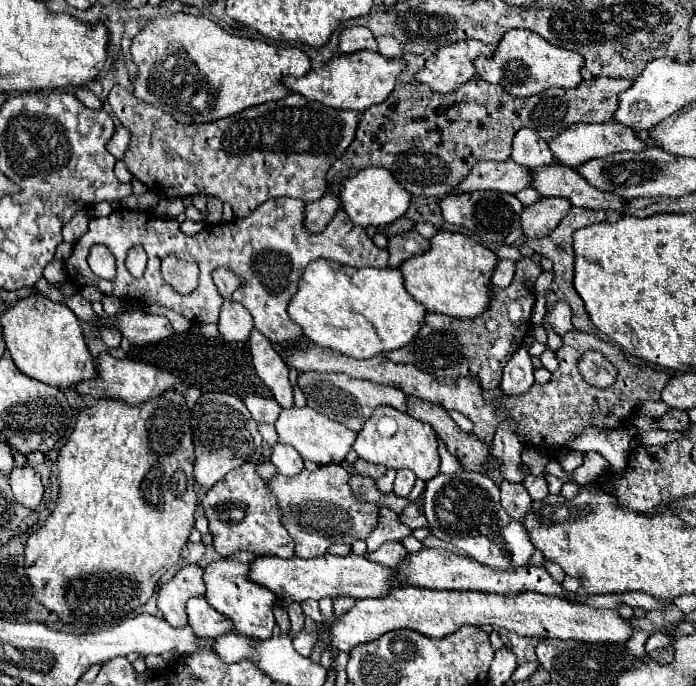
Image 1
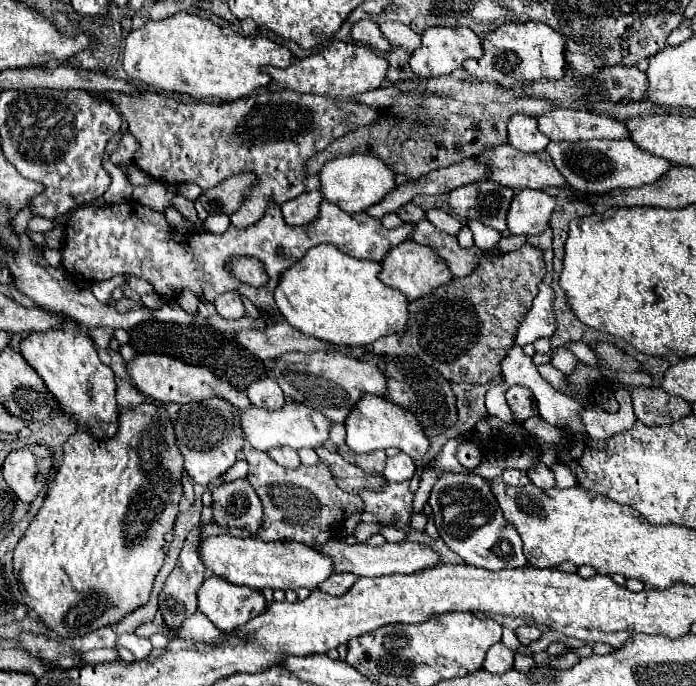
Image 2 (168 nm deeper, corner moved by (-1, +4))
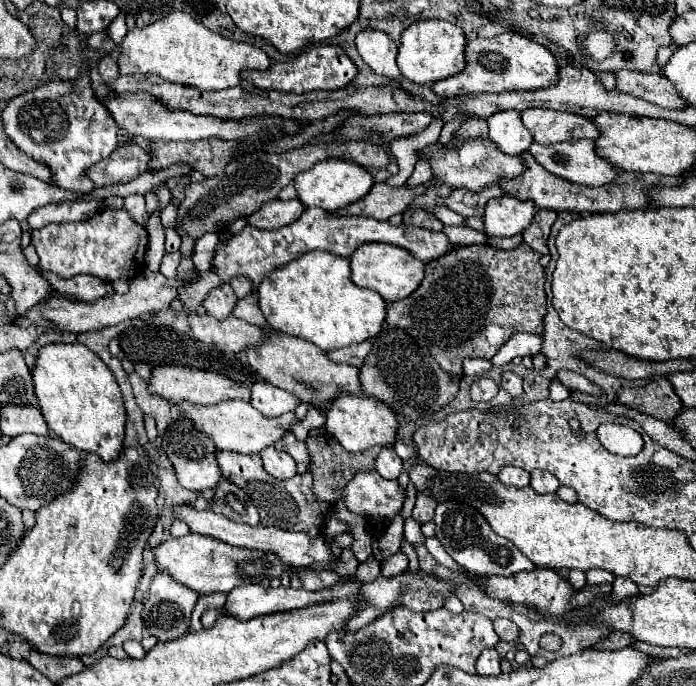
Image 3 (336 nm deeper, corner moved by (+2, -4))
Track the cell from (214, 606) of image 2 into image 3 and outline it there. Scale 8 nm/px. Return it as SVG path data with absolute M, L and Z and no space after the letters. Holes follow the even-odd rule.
M351 582L351 584L339 584L335 588L329 590L319 590L319 592L309 592L305 588L301 590L293 590L293 588L265 588L265 586L253 586L253 584L245 584L245 586L237 586L227 594L227 602L221 608L223 616L237 616L237 620L249 620L253 616L265 616L265 614L275 614L275 612L285 612L285 610L295 610L295 608L307 608L311 604L323 604L329 602L333 598L343 598L343 600L353 600L359 592L359 582Z

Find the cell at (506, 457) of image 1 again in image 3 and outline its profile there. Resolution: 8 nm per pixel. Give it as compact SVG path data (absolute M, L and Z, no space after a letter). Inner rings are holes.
M505 372L501 388L507 390L513 400L517 400L517 398L523 396L523 378L517 376L517 374L513 374L513 372Z

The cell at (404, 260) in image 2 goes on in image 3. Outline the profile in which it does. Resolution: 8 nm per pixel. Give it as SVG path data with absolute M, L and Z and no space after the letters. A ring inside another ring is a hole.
M381 242L363 244L357 248L357 252L353 252L349 262L351 262L351 280L361 288L381 294L385 302L403 300L405 296L413 294L419 288L421 280L425 278L425 262L413 258L409 250L391 244L381 244Z

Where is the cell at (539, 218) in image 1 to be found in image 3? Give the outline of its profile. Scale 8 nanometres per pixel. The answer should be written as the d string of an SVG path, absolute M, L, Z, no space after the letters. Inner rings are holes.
M501 196L499 200L489 200L485 206L485 230L489 236L515 236L529 228L537 212L535 204L527 200L517 200L515 196Z

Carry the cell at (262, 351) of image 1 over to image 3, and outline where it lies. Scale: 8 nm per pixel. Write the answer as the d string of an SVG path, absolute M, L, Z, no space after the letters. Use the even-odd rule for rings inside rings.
M233 278L231 280L231 288L233 288L233 292L239 296L239 300L241 298L245 298L249 292L251 292L251 282L247 280L247 278Z

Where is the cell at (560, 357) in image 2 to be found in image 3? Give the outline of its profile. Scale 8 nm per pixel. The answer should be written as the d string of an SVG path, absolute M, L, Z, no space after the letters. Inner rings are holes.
M561 370L557 372L557 380L569 388L571 392L585 392L585 394L591 394L591 396L603 396L605 392L601 388L597 388L597 384L589 382L585 376L577 374L577 372L569 372L569 370Z

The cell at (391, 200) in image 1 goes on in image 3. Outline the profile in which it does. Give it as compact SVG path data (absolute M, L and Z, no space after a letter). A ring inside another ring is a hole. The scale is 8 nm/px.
M323 160L315 164L311 170L301 172L295 176L295 188L299 194L299 200L309 208L317 206L325 212L337 212L369 194L373 186L373 176L359 164L347 162L347 160Z

